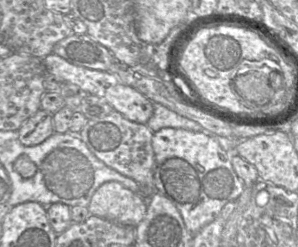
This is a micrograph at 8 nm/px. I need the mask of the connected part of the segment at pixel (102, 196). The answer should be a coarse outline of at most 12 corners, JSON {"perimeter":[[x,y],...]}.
{"perimeter":[[121,183],[94,192],[90,215],[135,227],[147,201]]}

